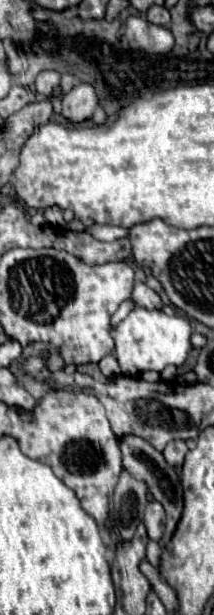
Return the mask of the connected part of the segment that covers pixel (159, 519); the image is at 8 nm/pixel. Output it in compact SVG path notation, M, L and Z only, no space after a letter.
M151 501L147 505L147 511L145 511L143 521L145 521L145 527L147 527L149 539L161 541L163 529L165 529L165 511L163 511L163 505L159 501Z

